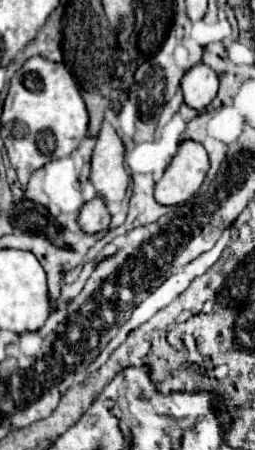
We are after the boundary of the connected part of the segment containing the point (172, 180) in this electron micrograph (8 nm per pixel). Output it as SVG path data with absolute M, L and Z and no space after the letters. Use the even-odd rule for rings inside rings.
M184 139L154 187L154 197L162 205L188 201L202 185L208 173L208 153L202 143Z

